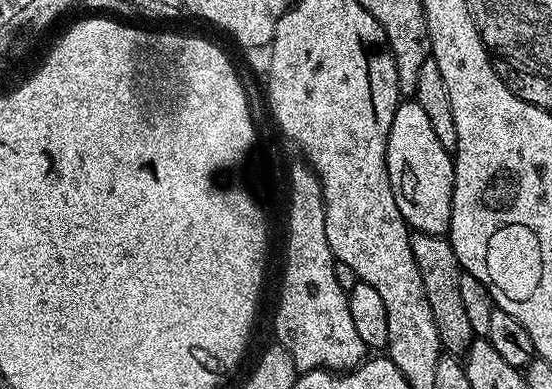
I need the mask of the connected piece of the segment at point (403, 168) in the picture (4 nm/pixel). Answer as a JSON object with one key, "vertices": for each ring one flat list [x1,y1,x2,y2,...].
{"vertices":[[416,101,398,102,391,121,391,133,387,137,385,156,391,189,395,193,395,205,399,205,399,213,403,213,405,222,414,232,445,235,453,204,454,156,439,145,439,137,435,137,435,129,431,129,431,120,423,105]]}

